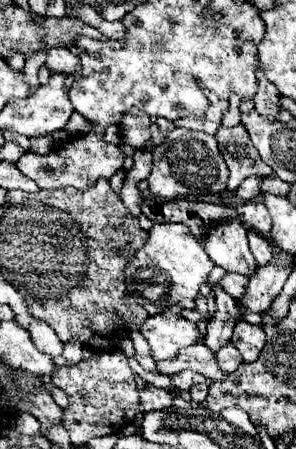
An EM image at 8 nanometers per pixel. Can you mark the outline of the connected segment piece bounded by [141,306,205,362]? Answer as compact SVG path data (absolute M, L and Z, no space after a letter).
M173 306L171 310L145 320L141 324L141 334L149 342L155 362L173 360L181 348L205 340L201 338L199 328L181 316L179 306Z

